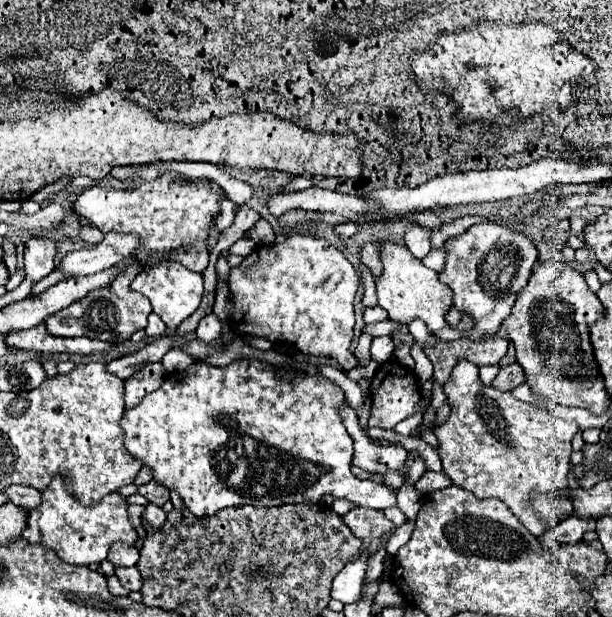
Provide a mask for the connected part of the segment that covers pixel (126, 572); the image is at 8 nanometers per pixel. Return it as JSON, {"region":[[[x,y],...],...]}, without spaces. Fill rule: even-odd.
{"region":[[[116,567],[116,577],[120,579],[122,587],[128,591],[142,589],[142,575],[138,573],[138,567]]]}

